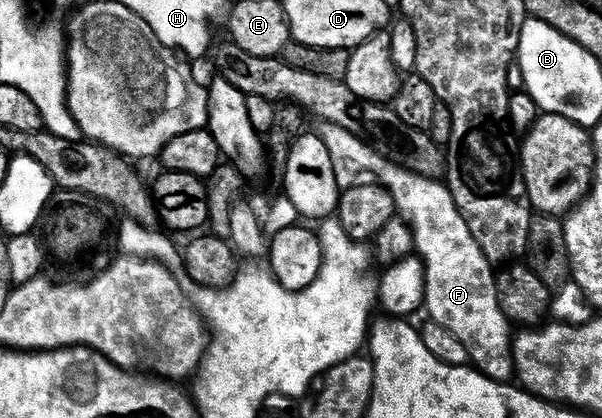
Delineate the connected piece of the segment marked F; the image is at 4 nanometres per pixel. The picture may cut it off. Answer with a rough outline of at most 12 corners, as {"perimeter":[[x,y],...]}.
{"perimeter":[[432,211],[415,254],[431,322],[511,380],[497,272],[463,213]]}

